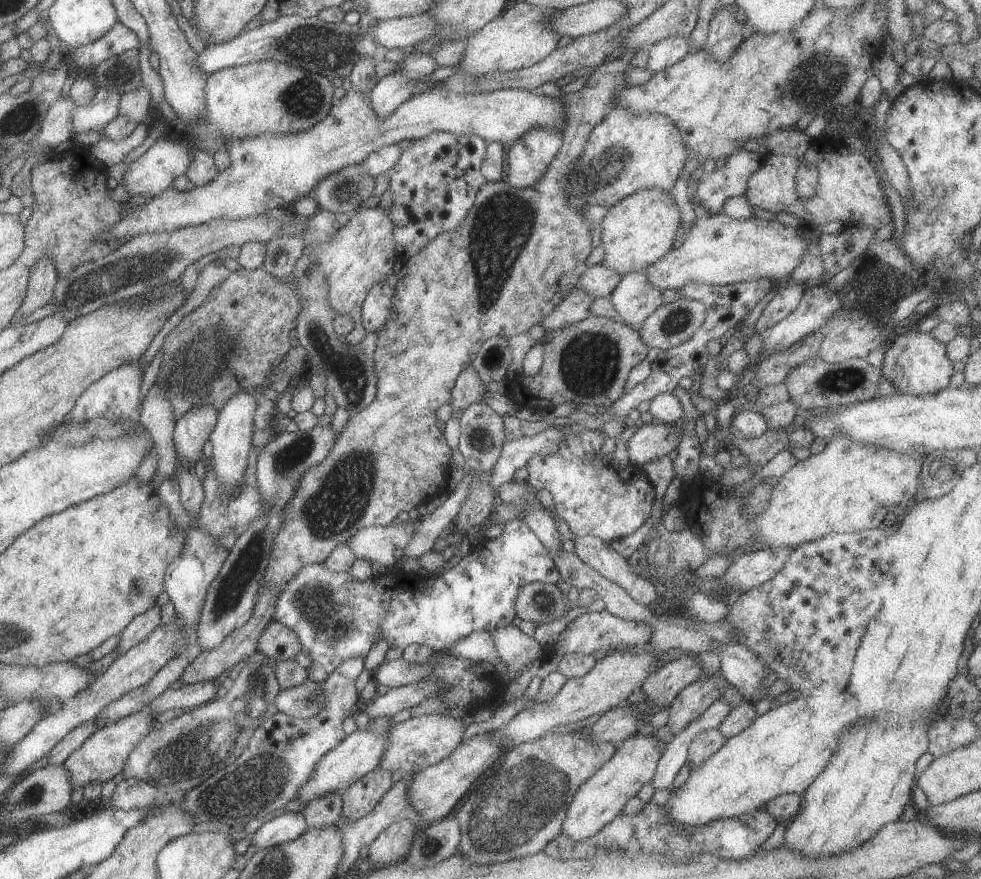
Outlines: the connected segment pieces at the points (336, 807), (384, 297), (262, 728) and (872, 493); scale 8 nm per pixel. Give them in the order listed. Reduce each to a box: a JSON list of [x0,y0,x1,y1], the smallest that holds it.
[[302,793,343,828],[363,281,395,332],[168,657,365,823],[755,433,924,549]]

